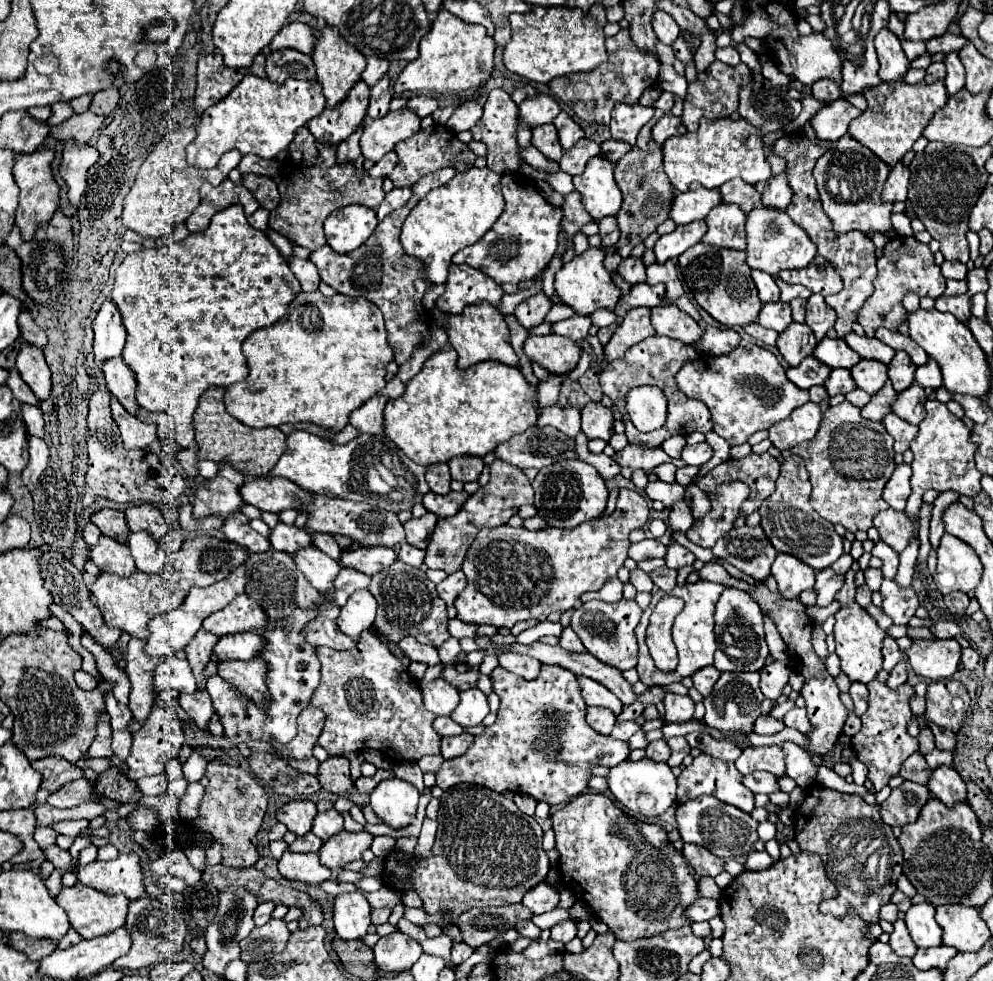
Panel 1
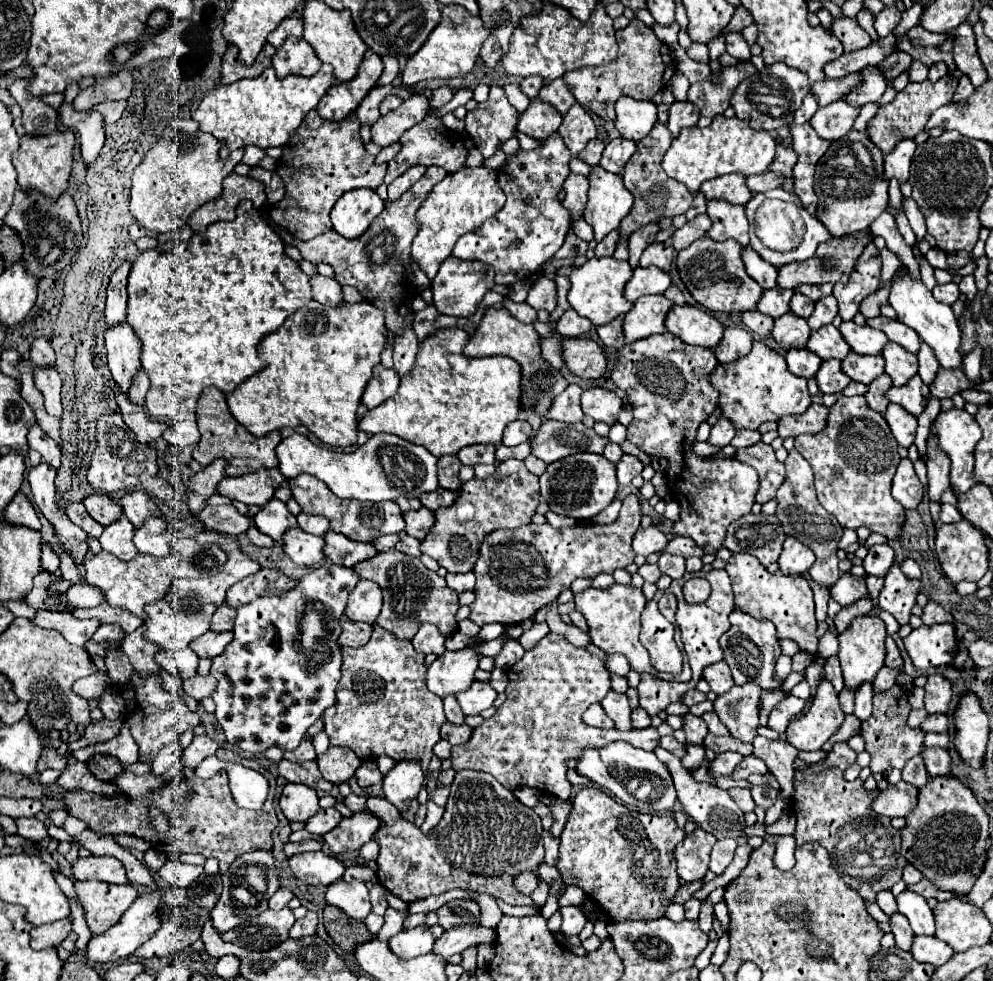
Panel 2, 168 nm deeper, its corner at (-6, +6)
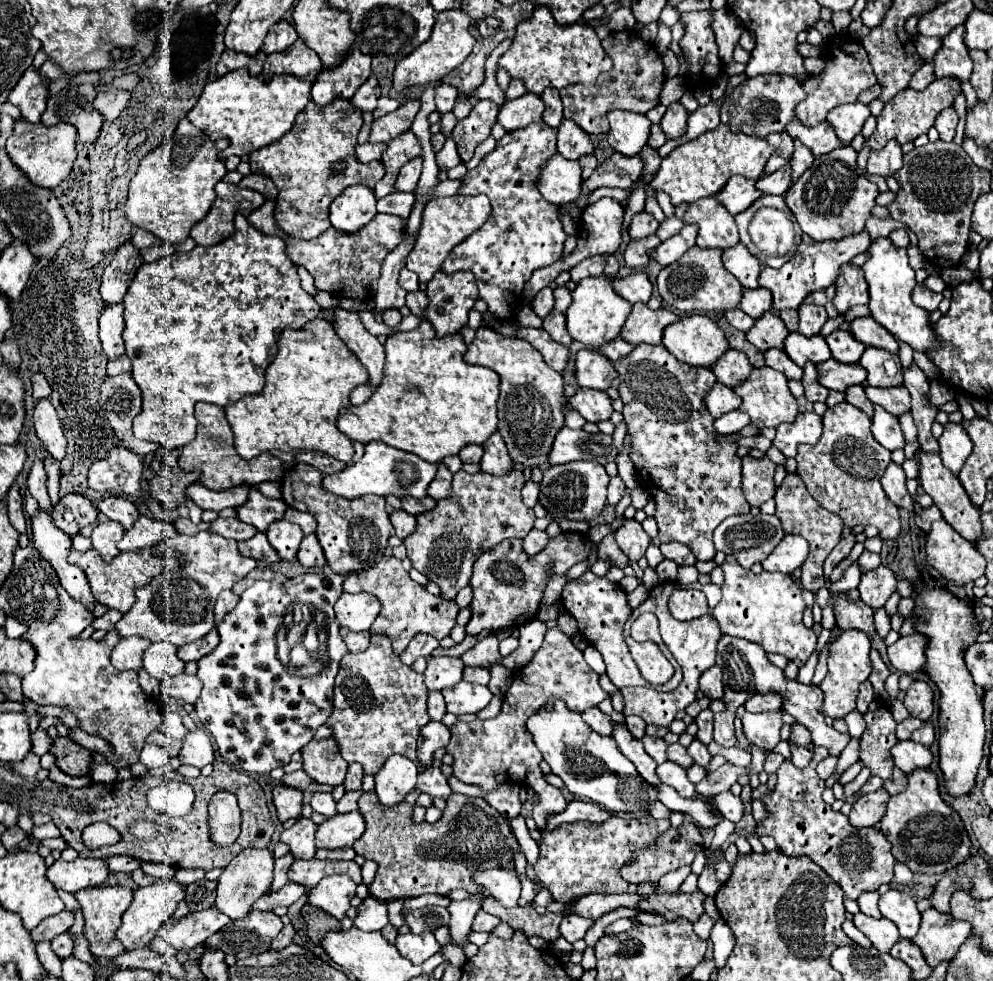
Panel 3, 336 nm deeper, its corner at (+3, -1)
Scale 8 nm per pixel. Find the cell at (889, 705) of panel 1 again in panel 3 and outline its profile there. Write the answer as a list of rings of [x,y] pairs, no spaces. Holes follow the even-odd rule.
[[[873,700],[863,714],[867,728],[861,736],[861,760],[871,770],[871,774],[881,776],[883,780],[893,776],[895,760],[891,748],[899,742],[895,736],[895,720],[885,702]]]

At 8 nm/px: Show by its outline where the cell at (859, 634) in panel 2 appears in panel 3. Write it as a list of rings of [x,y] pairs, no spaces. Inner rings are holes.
[[[847,630],[843,632],[837,642],[833,642],[829,650],[829,674],[821,682],[821,690],[825,694],[823,702],[823,714],[831,718],[843,718],[851,710],[855,710],[855,700],[859,696],[859,686],[869,678],[871,672],[871,660],[869,660],[869,650],[871,650],[871,640],[865,632],[859,630]]]

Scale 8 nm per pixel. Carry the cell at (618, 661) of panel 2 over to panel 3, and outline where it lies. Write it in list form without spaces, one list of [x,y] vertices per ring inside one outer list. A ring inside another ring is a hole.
[[[587,646],[585,650],[583,650],[583,654],[585,654],[585,662],[601,676],[601,674],[605,674],[605,664],[603,664],[603,656],[601,656],[601,652],[599,650],[595,650],[593,646]]]

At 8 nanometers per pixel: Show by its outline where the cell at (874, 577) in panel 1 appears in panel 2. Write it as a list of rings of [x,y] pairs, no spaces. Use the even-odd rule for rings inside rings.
[[[874,545],[874,547],[870,547],[862,565],[868,575],[884,577],[888,573],[888,569],[892,567],[892,563],[894,563],[892,547],[890,545]]]

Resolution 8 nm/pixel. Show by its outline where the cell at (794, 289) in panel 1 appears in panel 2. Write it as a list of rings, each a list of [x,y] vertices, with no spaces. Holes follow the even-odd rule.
[[[824,283],[824,285],[804,285],[802,289],[800,289],[800,293],[802,295],[806,295],[808,299],[812,299],[814,303],[820,299],[820,297],[826,297],[826,295],[830,295],[832,293],[832,283]]]

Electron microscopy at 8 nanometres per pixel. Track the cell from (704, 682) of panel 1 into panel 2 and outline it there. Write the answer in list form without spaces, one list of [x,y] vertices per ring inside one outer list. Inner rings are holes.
[[[718,661],[716,665],[710,665],[708,669],[704,669],[704,679],[708,681],[710,689],[712,689],[716,695],[724,695],[724,693],[730,691],[732,685],[734,685],[726,661]]]

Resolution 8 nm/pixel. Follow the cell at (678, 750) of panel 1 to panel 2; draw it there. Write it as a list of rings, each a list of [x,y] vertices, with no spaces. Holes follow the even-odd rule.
[[[688,745],[688,753],[682,759],[682,765],[686,765],[686,769],[696,771],[700,769],[704,763],[704,749],[696,749],[696,745]]]

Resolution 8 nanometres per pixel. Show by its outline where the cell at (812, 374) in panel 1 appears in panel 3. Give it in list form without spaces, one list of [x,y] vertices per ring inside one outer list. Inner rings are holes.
[[[771,348],[765,352],[765,364],[777,372],[783,372],[791,380],[801,380],[803,376],[803,370],[783,350],[777,350],[777,348]]]

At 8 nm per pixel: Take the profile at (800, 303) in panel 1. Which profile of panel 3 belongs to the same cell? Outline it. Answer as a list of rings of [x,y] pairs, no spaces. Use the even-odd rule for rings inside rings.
[[[787,308],[787,310],[779,312],[779,316],[785,322],[785,326],[789,328],[789,332],[797,332],[797,326],[799,326],[799,312],[797,310]]]

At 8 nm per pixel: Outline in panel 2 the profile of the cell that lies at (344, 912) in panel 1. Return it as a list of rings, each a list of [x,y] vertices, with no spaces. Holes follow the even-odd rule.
[[[336,881],[330,883],[324,895],[328,905],[336,905],[340,907],[344,913],[348,913],[348,917],[364,921],[366,915],[372,911],[370,899],[368,899],[368,889],[362,881]]]

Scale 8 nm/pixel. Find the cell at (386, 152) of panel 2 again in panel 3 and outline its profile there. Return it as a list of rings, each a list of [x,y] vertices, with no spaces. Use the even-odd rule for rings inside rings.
[[[363,144],[363,146],[357,146],[357,156],[363,164],[367,162],[373,162],[373,160],[381,160],[381,154],[387,150],[387,144]]]

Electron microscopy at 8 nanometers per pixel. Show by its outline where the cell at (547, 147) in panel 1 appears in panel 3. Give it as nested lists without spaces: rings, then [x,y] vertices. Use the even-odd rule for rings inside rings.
[[[525,94],[521,98],[515,100],[507,100],[497,116],[497,122],[507,130],[513,132],[517,128],[525,128],[533,122],[541,122],[541,114],[543,114],[543,100],[535,94]]]

